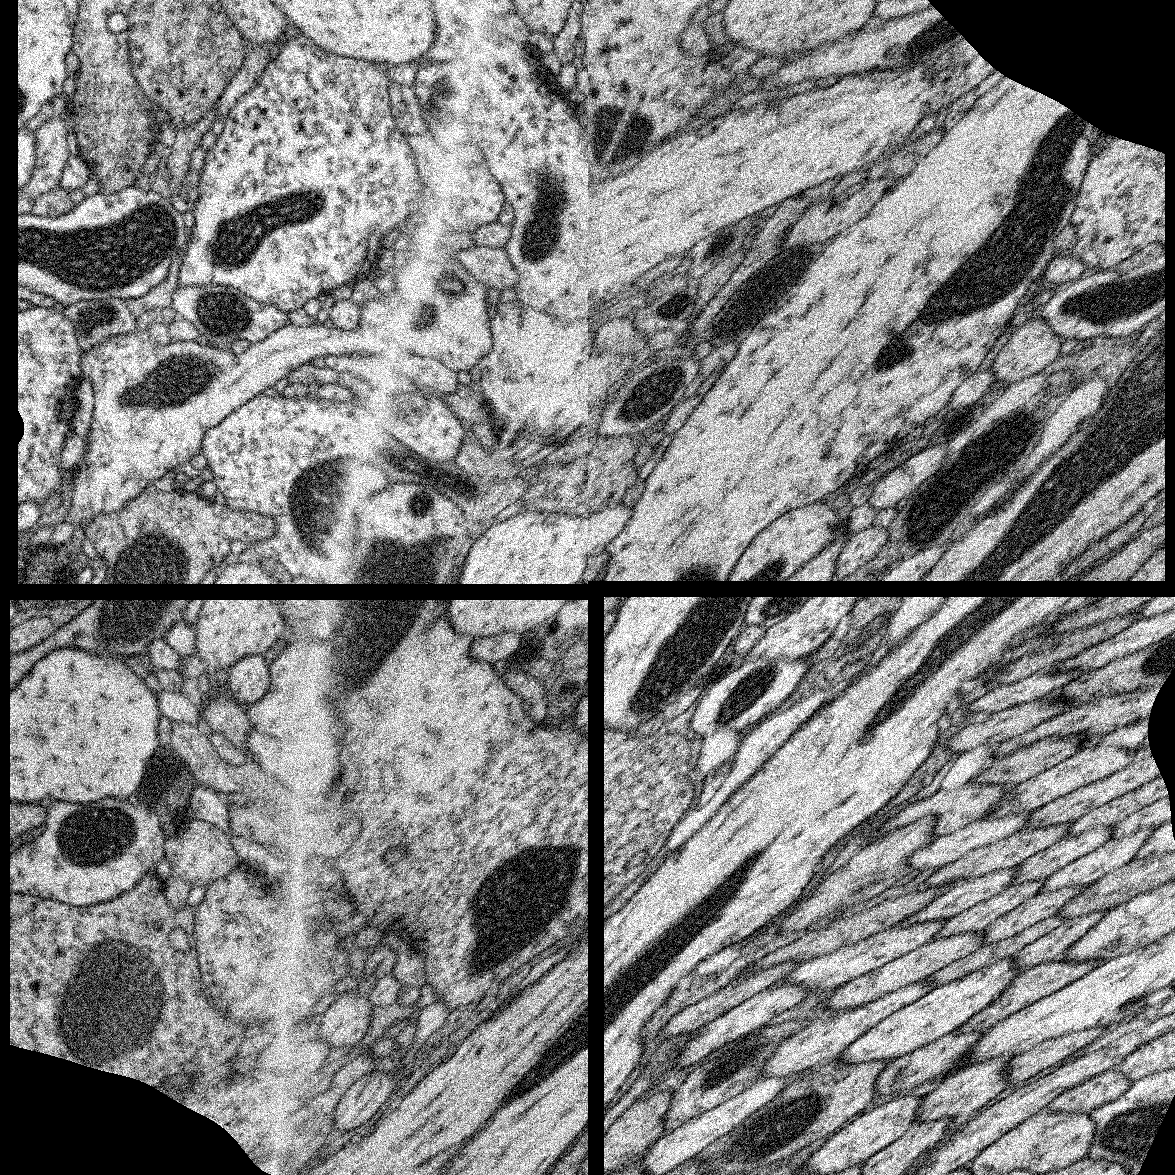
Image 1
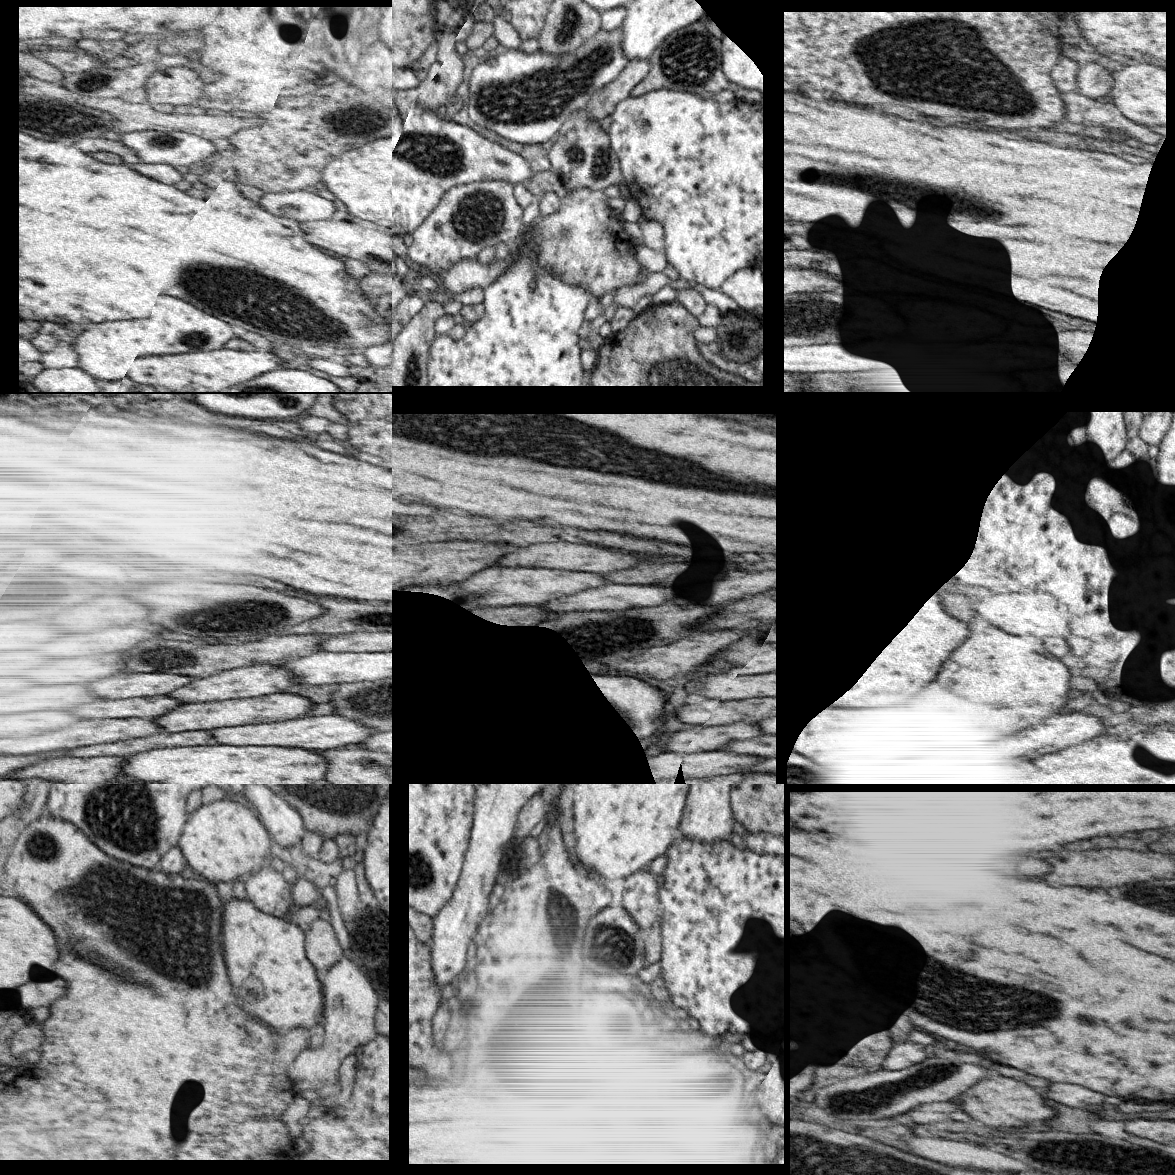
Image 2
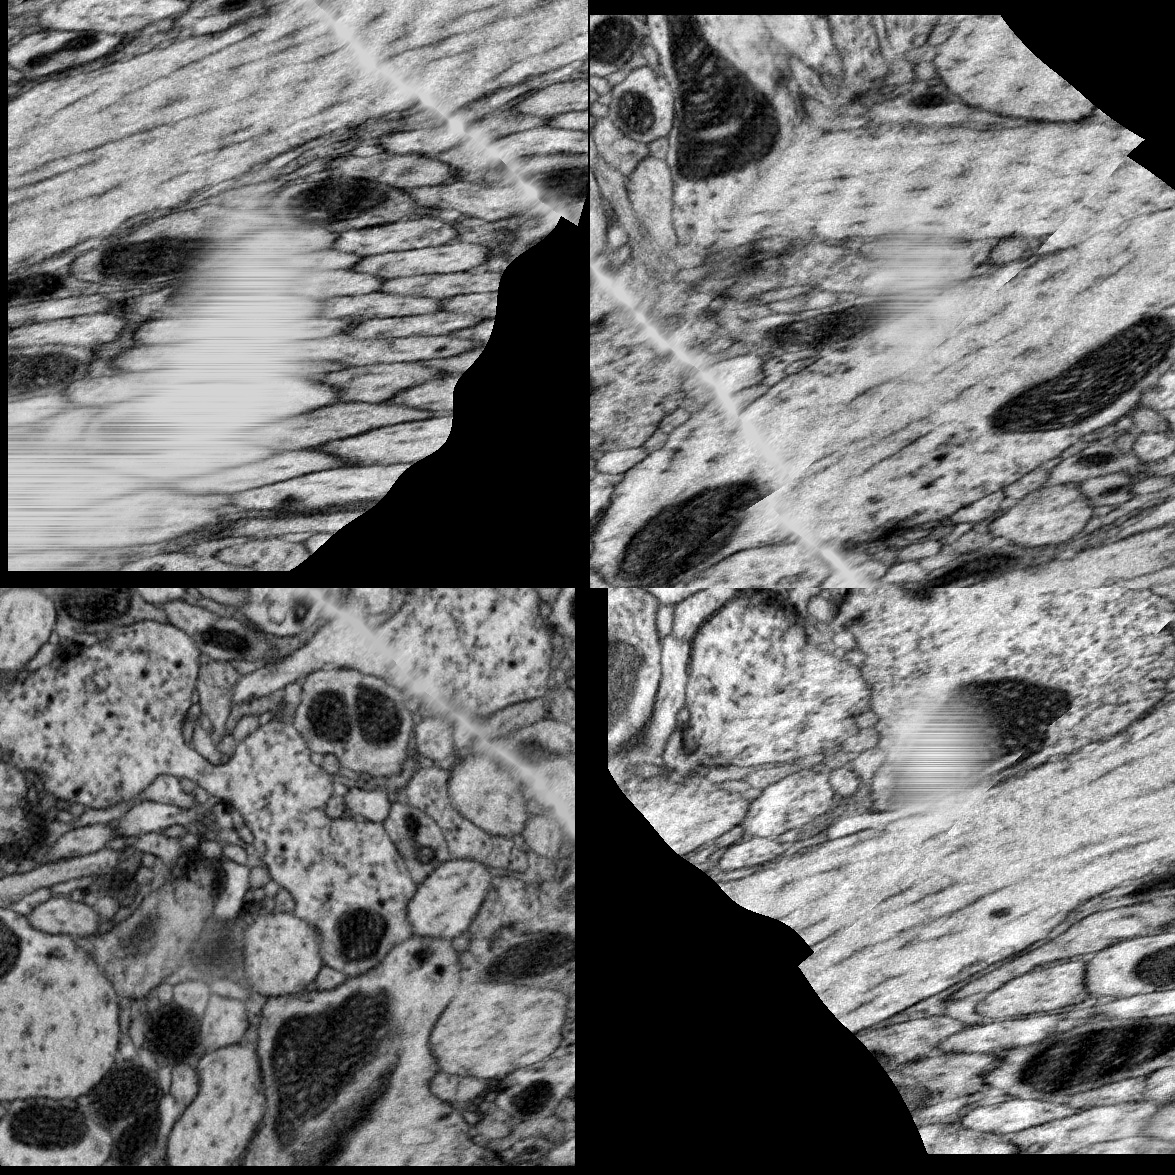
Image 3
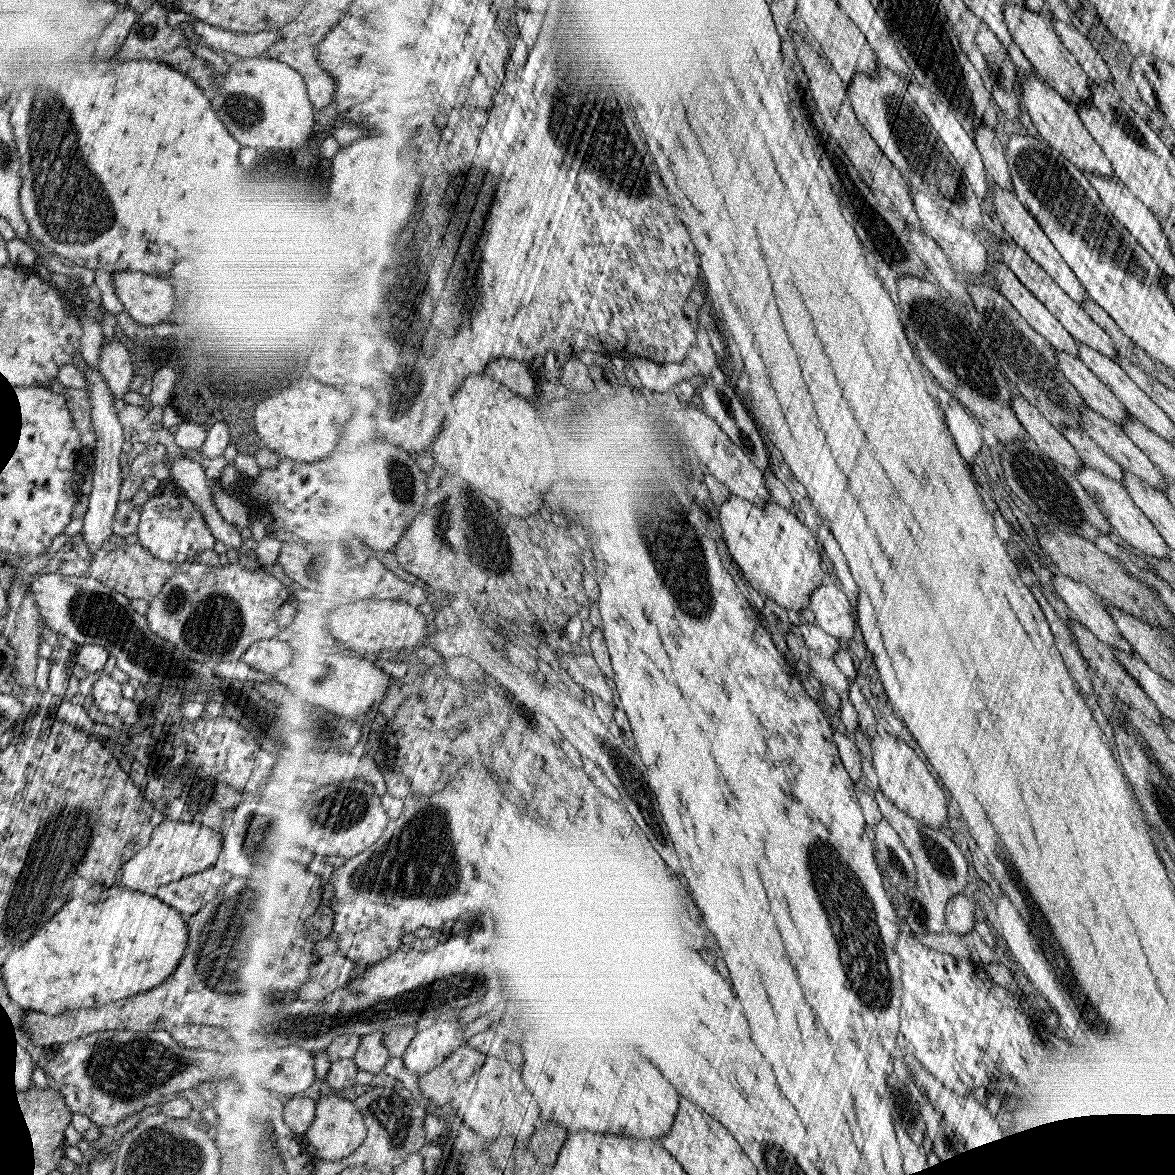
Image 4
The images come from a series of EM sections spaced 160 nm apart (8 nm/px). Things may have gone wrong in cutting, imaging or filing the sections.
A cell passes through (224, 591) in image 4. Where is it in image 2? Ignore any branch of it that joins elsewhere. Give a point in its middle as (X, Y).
(467, 217)

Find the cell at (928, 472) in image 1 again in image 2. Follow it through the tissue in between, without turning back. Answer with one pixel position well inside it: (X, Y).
(1168, 1133)

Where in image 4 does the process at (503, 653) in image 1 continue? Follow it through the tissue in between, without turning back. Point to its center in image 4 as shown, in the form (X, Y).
(515, 375)

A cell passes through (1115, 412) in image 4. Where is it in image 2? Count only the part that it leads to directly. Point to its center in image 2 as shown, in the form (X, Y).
(123, 686)

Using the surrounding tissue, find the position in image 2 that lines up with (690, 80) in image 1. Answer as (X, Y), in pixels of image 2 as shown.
(1109, 697)

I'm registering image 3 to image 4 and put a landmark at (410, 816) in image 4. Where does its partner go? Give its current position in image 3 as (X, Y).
(689, 150)

